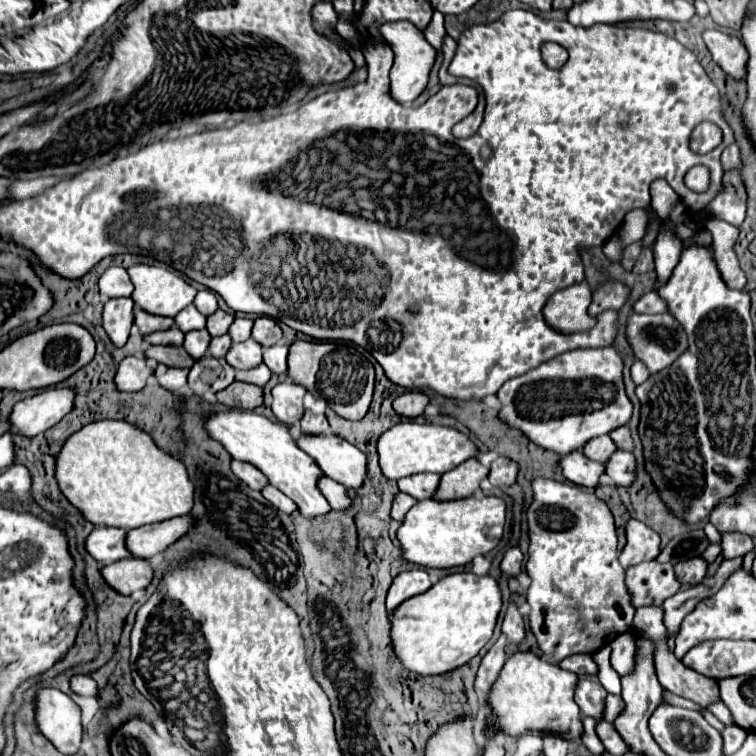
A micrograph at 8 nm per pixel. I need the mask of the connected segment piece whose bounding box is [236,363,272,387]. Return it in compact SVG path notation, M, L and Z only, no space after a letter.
M260 363L256 369L248 369L248 371L236 371L236 379L244 381L244 383L254 383L258 387L264 387L270 379L270 371L264 363Z

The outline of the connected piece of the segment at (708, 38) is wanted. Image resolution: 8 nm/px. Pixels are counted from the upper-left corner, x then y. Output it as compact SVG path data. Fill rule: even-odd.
M704 31L702 39L712 53L712 59L732 77L744 77L746 75L746 61L748 51L744 43L732 35L720 33L720 31Z

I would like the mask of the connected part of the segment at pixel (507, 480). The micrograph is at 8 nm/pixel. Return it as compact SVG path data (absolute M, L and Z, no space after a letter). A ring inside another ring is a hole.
M498 457L492 463L488 479L494 487L506 487L506 485L516 483L516 475L518 475L518 465L508 457Z

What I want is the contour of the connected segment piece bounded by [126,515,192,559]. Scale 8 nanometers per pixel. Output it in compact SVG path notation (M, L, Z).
M186 515L168 519L154 525L144 525L126 531L126 547L132 557L150 559L154 555L160 555L170 543L174 543L178 537L182 537L192 527L192 519Z

